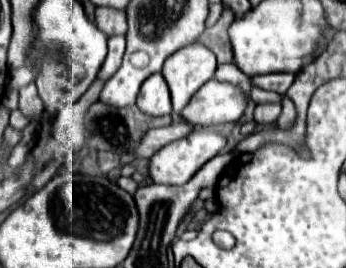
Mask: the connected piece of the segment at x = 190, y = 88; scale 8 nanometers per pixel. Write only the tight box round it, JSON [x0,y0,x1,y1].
[163,43,215,115]

